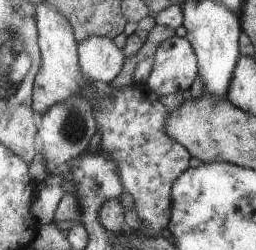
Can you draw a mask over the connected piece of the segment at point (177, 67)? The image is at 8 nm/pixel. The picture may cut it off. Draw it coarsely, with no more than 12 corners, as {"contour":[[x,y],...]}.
{"contour":[[185,37],[157,47],[146,86],[160,98],[190,89],[199,61]]}

